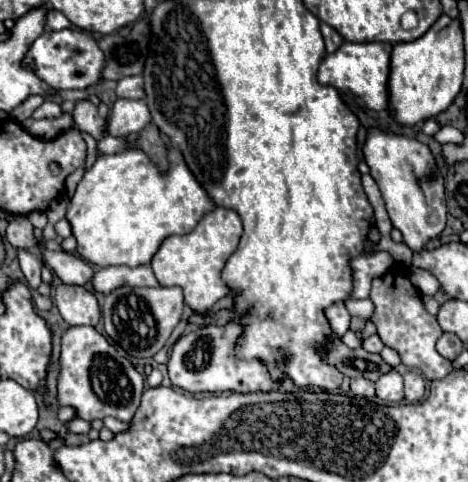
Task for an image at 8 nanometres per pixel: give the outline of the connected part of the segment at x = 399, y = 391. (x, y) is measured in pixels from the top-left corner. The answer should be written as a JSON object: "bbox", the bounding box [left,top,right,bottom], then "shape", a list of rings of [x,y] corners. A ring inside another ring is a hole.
{"bbox":[377,371,403,403],"shape":[[[397,371],[385,373],[377,379],[377,397],[385,403],[399,403],[403,401],[403,377]]]}

